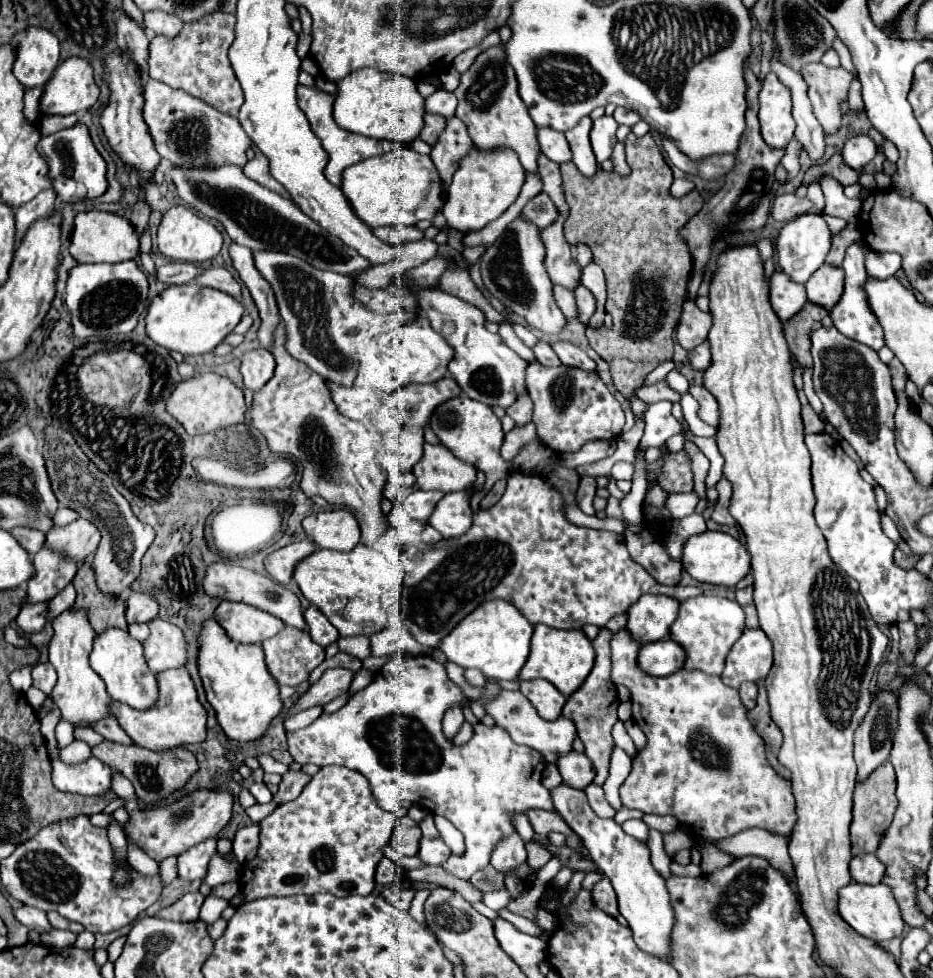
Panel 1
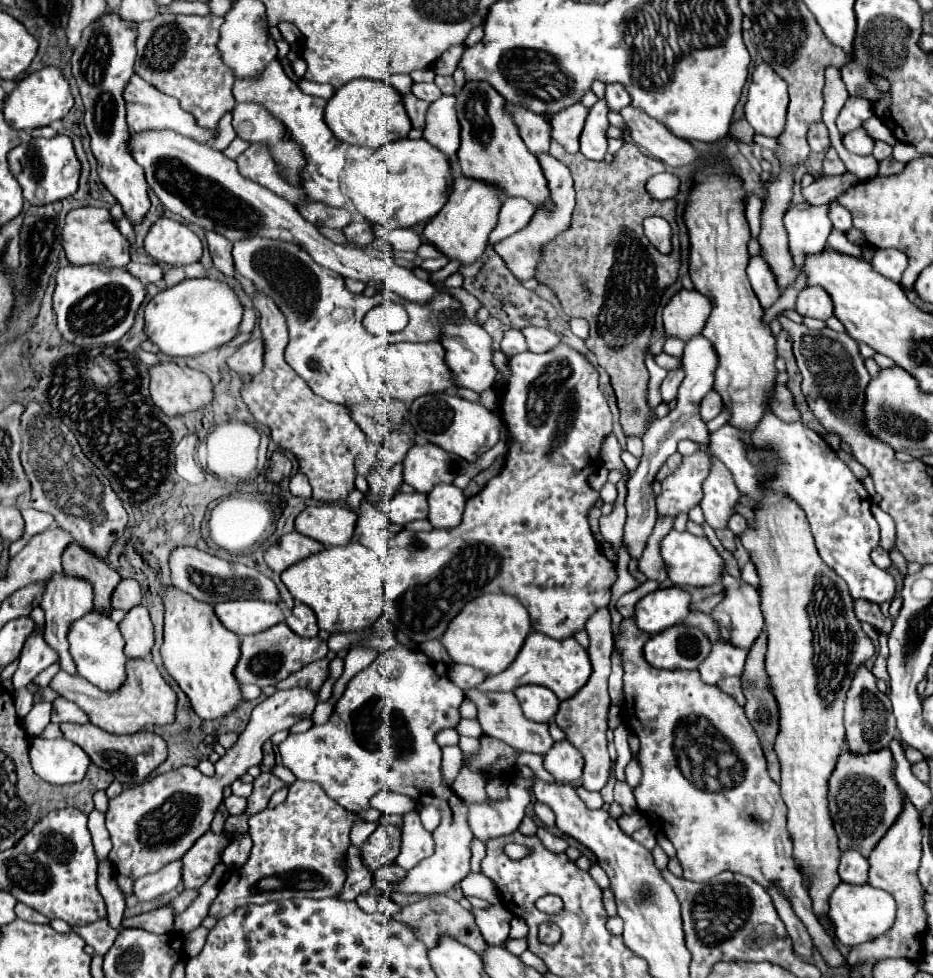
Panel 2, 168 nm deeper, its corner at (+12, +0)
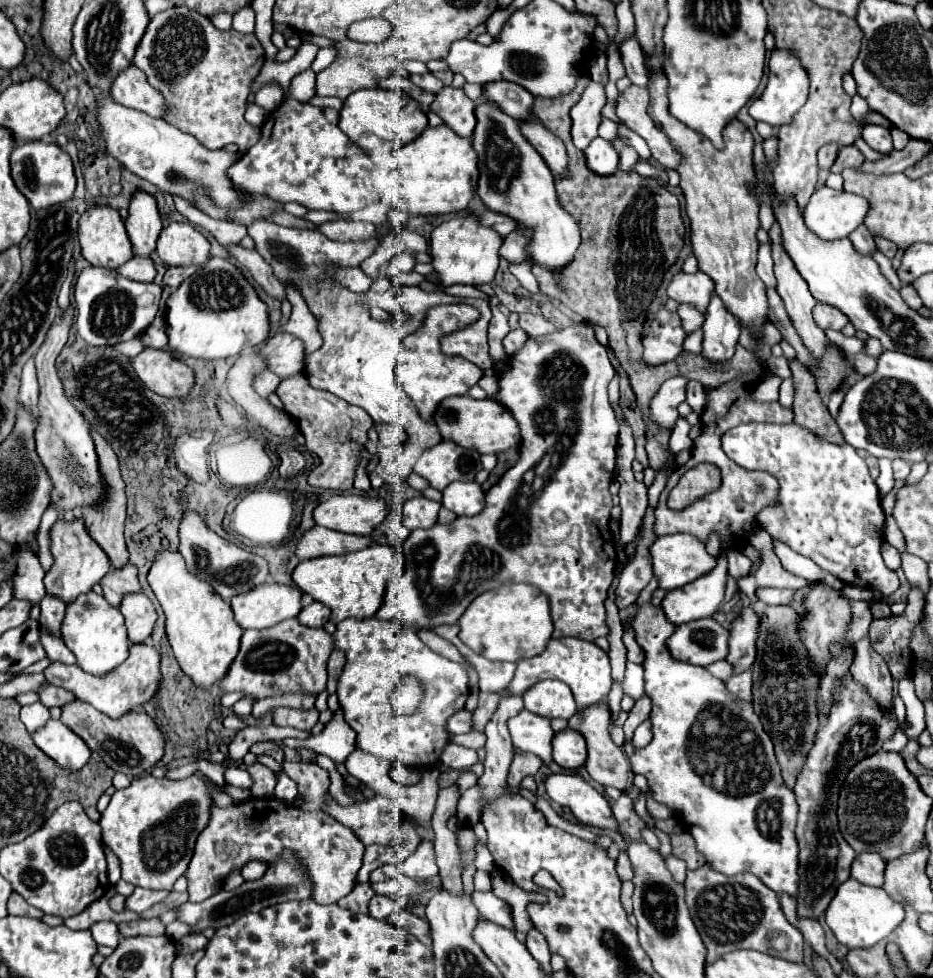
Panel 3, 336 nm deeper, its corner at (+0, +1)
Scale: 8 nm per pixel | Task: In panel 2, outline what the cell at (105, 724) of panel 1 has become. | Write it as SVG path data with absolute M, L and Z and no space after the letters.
M57 698L53 702L53 712L51 712L51 722L53 724L63 724L63 722L71 722L71 724L89 724L89 716L73 702L65 700L65 698Z

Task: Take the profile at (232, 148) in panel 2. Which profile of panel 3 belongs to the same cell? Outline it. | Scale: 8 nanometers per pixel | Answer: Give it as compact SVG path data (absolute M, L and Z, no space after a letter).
M173 7L173 9L167 9L167 11L159 13L159 15L155 15L155 17L149 21L149 25L147 25L147 29L145 29L145 33L143 33L143 37L141 37L141 43L137 45L135 57L133 57L133 63L147 75L149 83L163 95L165 105L167 105L167 115L165 115L165 121L167 121L167 123L175 125L175 127L181 129L181 131L191 133L193 137L197 137L197 141L199 141L203 147L207 147L207 149L211 149L211 151L213 151L213 149L223 149L227 143L235 143L235 145L239 147L239 153L241 153L241 155L243 155L253 143L257 143L257 139L259 139L259 129L251 127L251 125L243 119L243 113L245 113L245 109L247 109L247 97L249 97L249 93L251 93L251 81L259 75L263 61L265 61L265 57L263 57L263 47L261 47L261 43L257 41L257 37L255 37L253 33L243 34L234 29L230 29L229 31L219 30L207 17L203 17L203 15L199 15L197 11L191 11L191 9L187 9L187 7Z

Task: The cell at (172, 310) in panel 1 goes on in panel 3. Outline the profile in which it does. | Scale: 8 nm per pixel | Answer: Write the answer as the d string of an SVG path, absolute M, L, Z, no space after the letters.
M209 259L195 275L187 277L167 299L167 335L171 351L195 359L227 359L243 349L261 345L271 331L267 305L227 259Z

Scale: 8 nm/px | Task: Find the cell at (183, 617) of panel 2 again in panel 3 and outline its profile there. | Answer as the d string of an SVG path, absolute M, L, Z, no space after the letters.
M179 551L157 553L149 569L149 585L163 607L165 633L183 673L189 675L195 685L205 689L213 683L219 683L221 675L225 675L225 671L229 669L229 663L233 663L233 659L237 657L239 641L243 635L243 629L233 619L231 605L223 601L213 591L213 587L209 587L209 583L197 579L197 575L187 571L187 565Z

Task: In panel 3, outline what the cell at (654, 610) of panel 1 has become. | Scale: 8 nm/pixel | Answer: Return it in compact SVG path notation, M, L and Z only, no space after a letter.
M719 555L717 565L709 573L701 575L693 583L687 583L685 587L669 591L663 599L663 611L675 625L711 617L725 597L725 585L727 559Z

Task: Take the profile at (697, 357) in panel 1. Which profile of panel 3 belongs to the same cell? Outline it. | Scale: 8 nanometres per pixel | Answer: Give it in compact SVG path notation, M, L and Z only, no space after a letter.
M681 375L671 377L663 383L663 387L657 391L657 395L651 399L649 405L649 421L653 425L667 431L675 429L675 421L679 417L677 405L685 401L685 387L687 379Z

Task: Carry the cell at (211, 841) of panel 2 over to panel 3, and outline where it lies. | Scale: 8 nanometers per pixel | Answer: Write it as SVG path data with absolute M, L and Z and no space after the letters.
M251 797L229 807L217 807L213 803L209 809L209 823L197 837L195 853L185 873L189 901L205 901L207 897L215 895L221 891L229 873L241 869L249 861L275 865L283 849L291 849L301 867L307 871L313 885L313 901L319 905L331 905L349 895L349 891L355 887L355 875L361 867L365 845L349 827L337 823L325 813L303 811L293 803L279 801L277 797Z

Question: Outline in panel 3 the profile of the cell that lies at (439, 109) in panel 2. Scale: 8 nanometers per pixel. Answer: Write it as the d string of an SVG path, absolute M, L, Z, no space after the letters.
M443 87L439 93L435 93L435 101L429 107L431 111L435 111L445 125L453 127L453 131L457 129L459 135L471 137L473 129L475 129L475 101L471 101L463 89L455 89L455 87Z

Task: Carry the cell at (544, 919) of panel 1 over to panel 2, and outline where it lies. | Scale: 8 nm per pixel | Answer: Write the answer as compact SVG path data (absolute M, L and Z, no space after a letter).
M513 916L513 920L511 920L511 934L509 936L521 938L521 936L527 936L527 932L529 932L529 926L525 924L525 920Z

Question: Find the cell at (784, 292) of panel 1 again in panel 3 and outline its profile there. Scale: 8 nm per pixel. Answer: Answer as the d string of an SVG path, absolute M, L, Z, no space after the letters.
M761 243L757 253L757 275L765 283L765 287L775 287L775 275L773 275L773 259L771 259L771 245Z

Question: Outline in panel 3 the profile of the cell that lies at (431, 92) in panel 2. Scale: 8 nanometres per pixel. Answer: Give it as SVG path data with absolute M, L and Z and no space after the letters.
M425 73L425 75L411 75L409 81L415 83L417 87L425 89L425 91L431 91L431 93L437 93L437 91L443 87L443 83L441 83L435 75L431 75L431 73Z

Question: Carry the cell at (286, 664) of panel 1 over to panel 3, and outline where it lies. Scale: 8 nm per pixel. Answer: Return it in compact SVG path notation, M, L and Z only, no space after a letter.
M297 619L281 621L269 629L245 629L241 649L221 679L225 693L241 691L255 701L283 693L319 695L327 683L327 659L333 649L333 639L325 629L311 629Z

